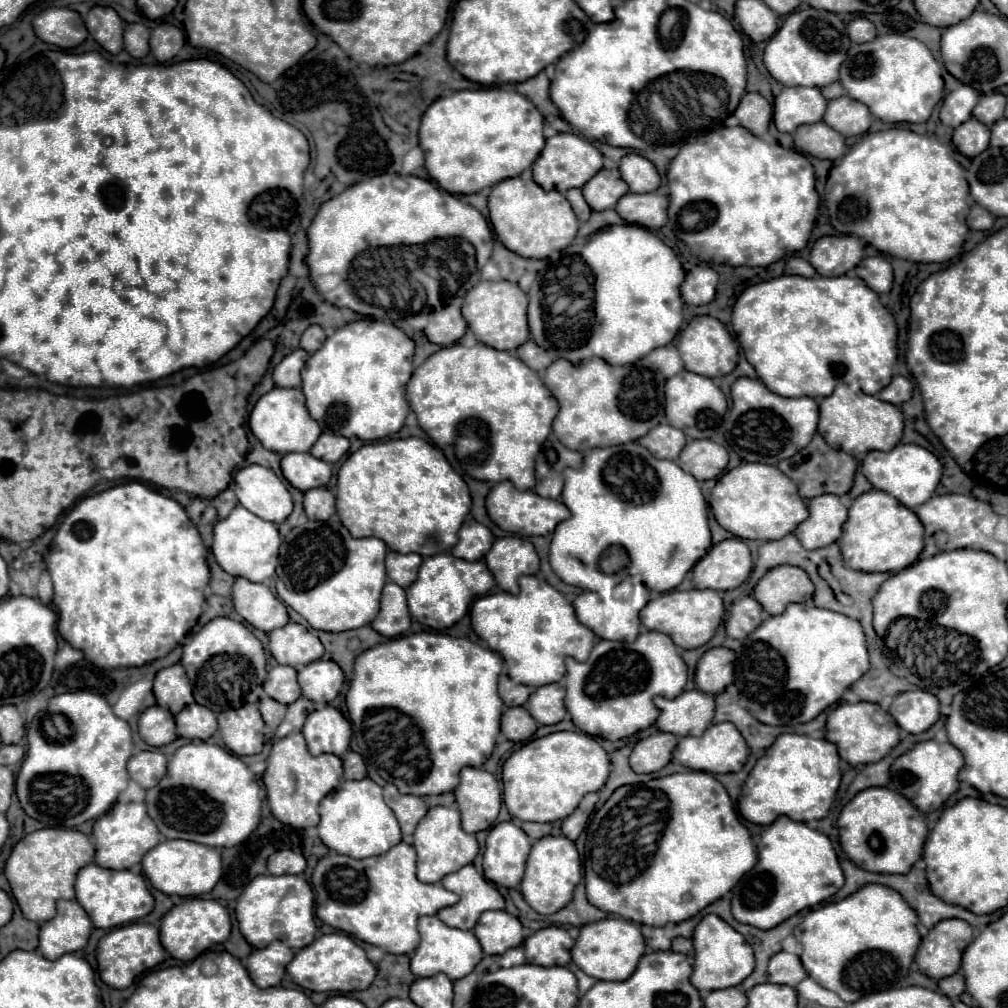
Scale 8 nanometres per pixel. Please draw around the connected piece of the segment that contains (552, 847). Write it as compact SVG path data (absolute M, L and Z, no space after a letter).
M543 836L531 846L525 864L525 876L521 880L521 894L525 902L539 914L555 914L567 906L573 898L573 888L581 880L581 860L575 844L565 836Z

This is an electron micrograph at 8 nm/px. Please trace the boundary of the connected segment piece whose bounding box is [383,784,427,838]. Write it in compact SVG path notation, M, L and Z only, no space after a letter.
M387 784L383 788L383 796L387 806L393 810L393 814L399 820L401 826L401 834L403 838L411 838L411 834L415 832L415 826L419 824L419 820L425 816L427 812L427 804L419 798L419 796L407 796L401 794L395 786Z

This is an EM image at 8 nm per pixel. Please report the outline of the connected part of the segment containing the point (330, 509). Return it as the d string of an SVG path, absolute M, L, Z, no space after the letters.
M313 488L305 492L303 508L307 518L315 520L327 520L335 514L335 496L327 488Z

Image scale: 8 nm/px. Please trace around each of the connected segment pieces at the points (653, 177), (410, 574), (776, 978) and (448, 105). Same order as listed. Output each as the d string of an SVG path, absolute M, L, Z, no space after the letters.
M635 152L621 158L619 172L621 172L621 178L629 186L629 192L653 192L661 184L661 178L655 166L647 158Z
M389 552L385 558L385 566L387 566L387 576L391 582L407 588L415 578L417 578L417 570L421 564L421 556L411 552L411 554L399 554L399 552Z
M777 952L769 960L769 982L787 984L795 988L803 978L807 978L807 972L803 970L799 956L789 952Z
M479 88L479 90L457 90L445 98L435 100L423 114L419 128L419 146L425 154L425 168L429 176L439 182L451 194L475 194L487 186L495 186L503 178L519 176L527 170L545 146L543 116L515 90L503 88Z

